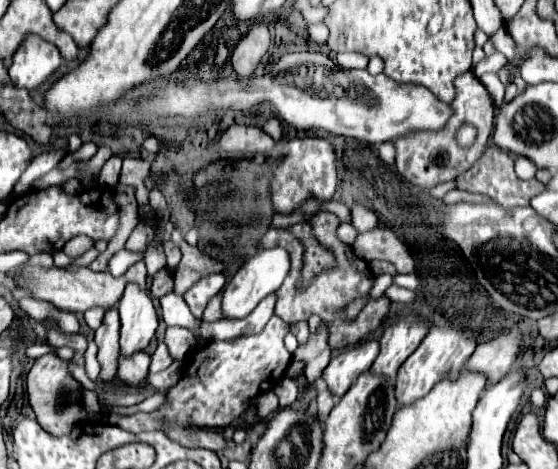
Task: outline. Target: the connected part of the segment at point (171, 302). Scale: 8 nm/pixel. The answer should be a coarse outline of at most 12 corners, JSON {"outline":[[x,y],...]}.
{"outline":[[170,292],[160,298],[168,326],[198,330],[202,320],[190,314],[182,296]]}

